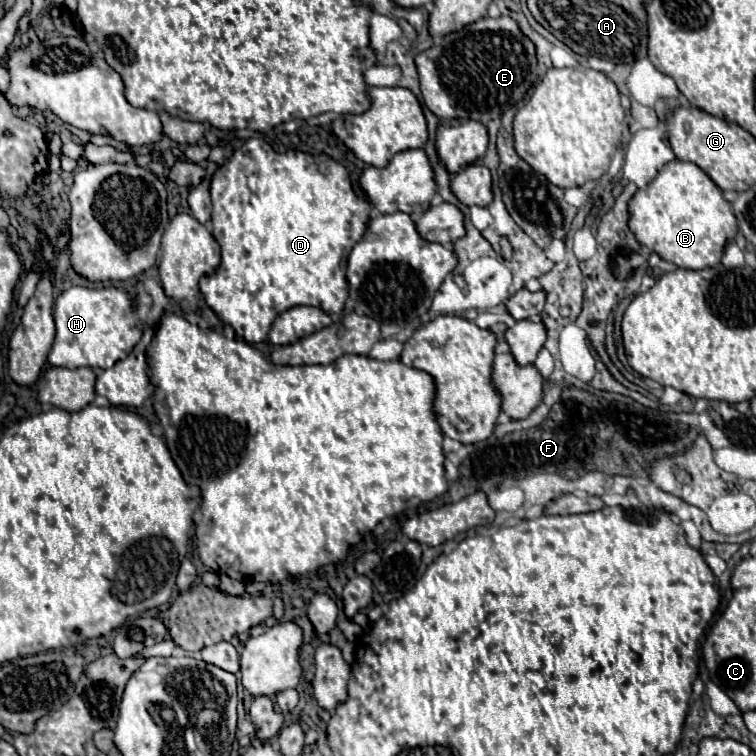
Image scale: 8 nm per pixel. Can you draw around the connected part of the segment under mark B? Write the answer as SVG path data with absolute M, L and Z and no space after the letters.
M678 159L666 163L644 189L632 195L628 213L632 213L628 227L640 245L676 267L692 271L716 267L724 253L724 245L732 241L738 231L732 205L722 197L722 191L698 165Z

